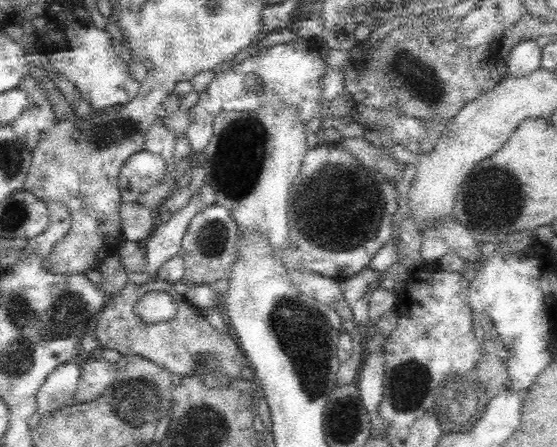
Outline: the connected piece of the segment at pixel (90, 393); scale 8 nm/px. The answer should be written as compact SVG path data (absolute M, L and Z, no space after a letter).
M82 357L81 376L75 391L75 401L80 403L96 399L116 379L115 364L100 357Z

